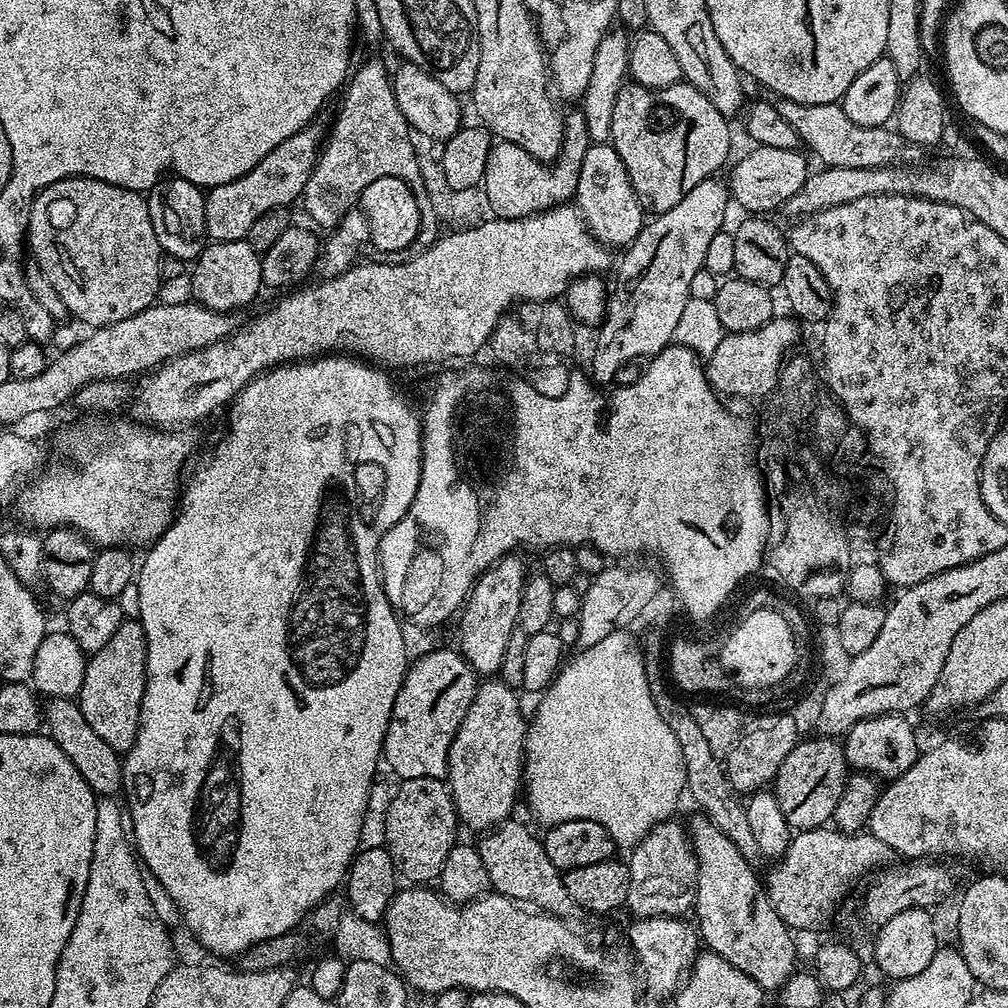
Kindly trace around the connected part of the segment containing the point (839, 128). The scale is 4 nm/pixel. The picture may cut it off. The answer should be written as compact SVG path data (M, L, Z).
M760 88L759 99L772 105L782 114L782 118L794 126L803 145L810 146L813 155L821 158L823 165L840 168L879 168L909 161L911 147L906 139L895 129L889 127L862 127L850 121L843 105L800 104L792 99L779 96L769 88Z

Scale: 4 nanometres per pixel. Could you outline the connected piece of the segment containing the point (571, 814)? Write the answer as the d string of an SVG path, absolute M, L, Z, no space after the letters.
M621 630L614 634L608 634L594 646L583 649L579 654L567 661L561 667L560 673L552 681L542 696L544 701L536 708L536 717L531 717L528 724L528 734L524 737L524 767L522 769L522 784L528 788L528 808L544 823L544 826L570 822L571 820L585 820L586 822L598 822L598 826L606 829L606 834L614 838L614 842L621 849L631 850L636 844L654 830L663 820L673 819L676 807L680 804L680 795L686 792L684 783L684 763L682 762L682 750L678 746L678 738L674 738L670 726L658 714L658 706L654 706L654 698L650 694L650 686L646 682L646 666L644 665L644 654L641 641L631 636L631 631Z

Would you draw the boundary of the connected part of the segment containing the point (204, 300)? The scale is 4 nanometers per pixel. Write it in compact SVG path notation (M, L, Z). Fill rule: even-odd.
M247 239L234 242L217 240L209 243L200 255L196 257L190 268L192 295L195 303L206 306L215 312L235 313L235 308L244 308L256 295L264 284L261 253L253 250Z

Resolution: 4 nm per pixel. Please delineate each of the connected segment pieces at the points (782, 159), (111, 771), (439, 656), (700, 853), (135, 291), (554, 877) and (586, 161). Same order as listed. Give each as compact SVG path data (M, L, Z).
M765 144L752 146L748 156L744 156L736 165L731 165L732 173L726 176L726 183L733 201L736 200L745 208L748 214L772 214L775 210L783 209L784 204L790 198L794 198L794 194L798 194L798 190L802 190L802 186L808 181L809 174L807 172L808 156L800 153L796 148L771 148Z
M51 698L43 705L42 720L46 725L47 735L52 737L62 754L74 762L74 767L78 769L78 774L86 778L86 782L91 786L92 791L100 798L112 798L121 791L124 779L122 778L121 753L114 751L86 722L86 714L82 714L79 703L72 698Z
M436 648L425 656L420 656L408 665L408 673L404 675L402 686L398 690L398 698L394 698L394 710L390 714L390 722L384 739L382 760L392 767L392 772L400 780L410 778L434 778L444 780L448 774L448 751L454 742L454 734L458 734L458 726L462 718L466 718L466 710L476 697L478 674L460 655L459 651L448 648Z
M696 814L690 823L690 839L692 849L696 851L696 903L694 905L694 916L700 919L698 931L703 943L711 951L717 952L730 966L738 966L744 974L754 978L758 986L765 993L772 994L784 987L784 984L797 971L796 944L792 941L793 929L785 926L782 918L778 918L778 910L770 902L765 885L756 877L753 865L744 857L742 850L714 826L707 816Z
M71 176L65 180L54 182L42 189L41 192L36 193L36 197L30 202L26 215L28 218L26 244L30 249L30 256L32 252L33 258L31 259L40 268L41 274L49 280L51 286L54 286L58 298L62 298L62 302L68 307L69 317L75 318L77 316L82 323L88 324L87 327L89 329L101 328L102 326L110 326L114 322L122 322L122 318L130 318L134 314L138 314L157 303L157 296L162 281L159 274L159 262L162 253L158 238L154 234L154 222L150 222L148 201L141 193L134 190L126 190L122 186L114 186L110 182L95 180L89 176Z
M509 818L483 833L478 847L482 863L486 865L489 885L499 895L509 896L514 901L535 906L539 911L561 918L567 917L568 911L573 911L574 905L570 894L566 894L563 875L554 862L546 858L541 837L535 836L526 825L519 824L516 818Z
M589 143L586 158L582 158L582 170L578 174L574 207L582 214L592 237L612 250L631 244L644 229L646 213L626 174L626 166L622 166L622 158L618 158L618 150L612 143Z

